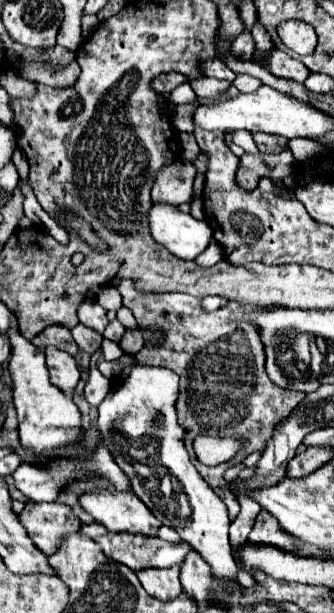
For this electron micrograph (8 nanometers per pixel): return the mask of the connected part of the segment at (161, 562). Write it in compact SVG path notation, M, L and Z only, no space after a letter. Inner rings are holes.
M86 524L80 530L84 536L90 536L94 542L98 542L104 550L104 554L124 566L128 566L130 570L138 572L142 568L170 568L170 566L180 566L186 558L186 554L190 552L190 546L186 542L180 544L170 544L164 542L160 538L146 538L146 536L132 536L132 534L116 534L116 532L108 532L102 524Z

